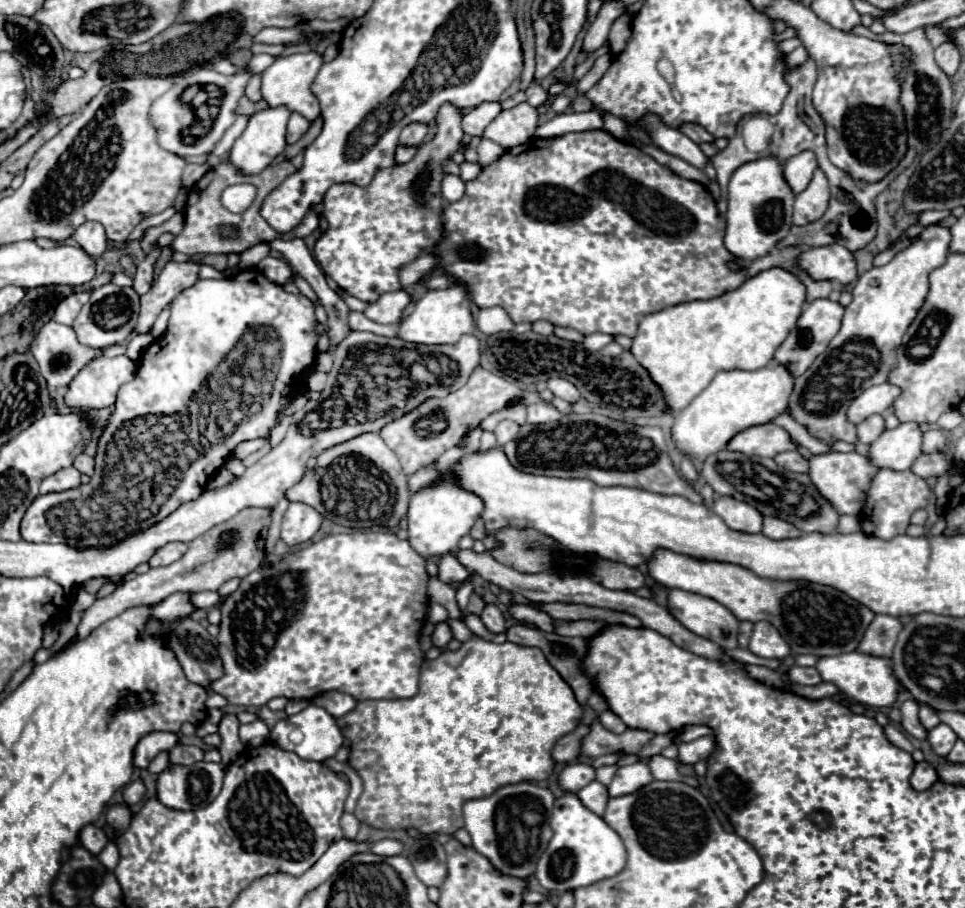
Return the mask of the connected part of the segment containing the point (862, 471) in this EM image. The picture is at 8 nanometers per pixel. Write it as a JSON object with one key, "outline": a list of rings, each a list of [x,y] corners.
{"outline":[[[829,452],[829,454],[819,454],[809,460],[809,478],[811,482],[819,488],[819,492],[837,508],[839,514],[859,514],[865,500],[867,500],[867,490],[877,474],[877,466],[871,464],[867,456],[861,456],[857,452]]]}

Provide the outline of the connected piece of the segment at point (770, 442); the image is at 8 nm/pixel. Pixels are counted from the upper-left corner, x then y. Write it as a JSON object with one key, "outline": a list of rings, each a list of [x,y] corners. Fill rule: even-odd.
{"outline":[[[767,422],[767,424],[759,424],[759,426],[749,426],[749,428],[737,432],[727,442],[727,450],[743,452],[747,456],[771,458],[779,452],[795,450],[795,444],[781,426]]]}

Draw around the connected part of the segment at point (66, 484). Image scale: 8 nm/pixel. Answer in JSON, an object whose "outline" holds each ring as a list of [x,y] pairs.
{"outline":[[[69,466],[69,468],[63,468],[63,470],[47,476],[41,482],[41,494],[79,488],[79,484],[81,484],[81,472],[75,466]]]}

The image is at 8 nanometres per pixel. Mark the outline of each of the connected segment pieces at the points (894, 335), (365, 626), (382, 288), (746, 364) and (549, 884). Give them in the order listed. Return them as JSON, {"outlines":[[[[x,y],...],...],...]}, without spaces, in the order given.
{"outlines":[[[[927,226],[919,240],[895,254],[889,264],[871,268],[859,278],[853,288],[853,302],[845,308],[839,332],[829,342],[827,350],[797,376],[789,396],[791,418],[797,424],[803,424],[813,438],[825,444],[837,440],[857,442],[857,428],[847,420],[847,408],[853,402],[853,396],[859,396],[873,384],[887,382],[889,372],[897,366],[895,352],[927,296],[929,272],[945,264],[949,242],[949,228]]],[[[393,532],[329,534],[323,540],[313,542],[295,554],[287,554],[281,560],[265,562],[249,576],[245,576],[239,588],[221,604],[221,624],[219,624],[221,632],[217,640],[219,640],[219,656],[223,662],[223,676],[219,680],[209,682],[207,690],[221,694],[229,704],[241,704],[241,706],[265,706],[271,698],[277,696],[311,700],[313,696],[327,690],[345,692],[353,696],[357,702],[371,698],[411,698],[417,694],[419,668],[425,658],[419,648],[419,632],[425,622],[425,610],[427,610],[427,582],[429,574],[425,570],[425,558],[417,556],[411,544],[407,540],[399,540]]],[[[445,104],[445,108],[441,108],[437,116],[437,134],[425,144],[421,144],[409,162],[377,170],[373,180],[367,186],[341,182],[341,184],[333,184],[327,190],[323,198],[323,212],[329,222],[329,228],[315,242],[313,254],[321,270],[327,276],[331,276],[341,290],[345,290],[347,294],[367,304],[373,304],[379,300],[381,294],[401,290],[399,270],[441,242],[443,238],[441,220],[443,220],[443,206],[445,206],[445,200],[441,194],[441,182],[443,182],[445,170],[441,164],[461,148],[461,136],[463,136],[461,112],[457,112],[453,104]]],[[[769,268],[753,278],[745,280],[737,290],[725,292],[711,300],[691,300],[675,306],[667,306],[659,312],[647,314],[639,324],[639,334],[633,338],[633,356],[649,370],[653,380],[661,384],[665,400],[669,400],[669,410],[683,410],[721,370],[745,368],[757,370],[773,360],[775,350],[787,338],[789,330],[797,322],[801,308],[805,304],[805,284],[797,274],[783,268]]],[[[567,792],[555,800],[551,828],[553,838],[547,850],[541,854],[535,872],[535,878],[543,888],[553,892],[567,892],[605,878],[613,878],[625,868],[627,852],[621,836],[611,826],[607,826],[601,816],[585,808],[573,792]]]]}

